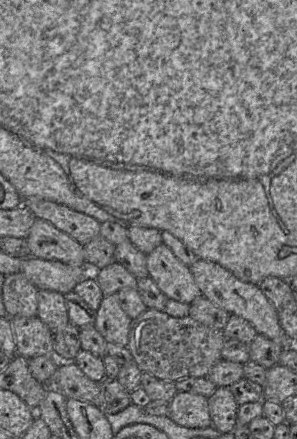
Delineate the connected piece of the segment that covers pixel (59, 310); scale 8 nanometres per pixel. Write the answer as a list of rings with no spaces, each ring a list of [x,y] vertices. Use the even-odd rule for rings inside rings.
[[[51,290],[38,291],[37,317],[54,333],[69,324],[64,295]]]

